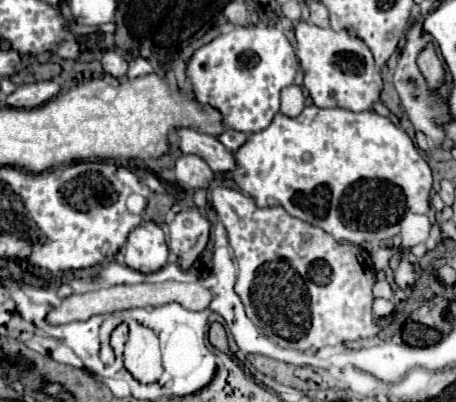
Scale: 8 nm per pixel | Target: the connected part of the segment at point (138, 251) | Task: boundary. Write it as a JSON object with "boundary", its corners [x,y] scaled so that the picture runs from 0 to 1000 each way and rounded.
{"boundary":[[[318,550],[292,570],[279,595],[274,659],[309,679],[336,679],[362,659],[366,629],[366,595],[353,565],[336,550]]]}

